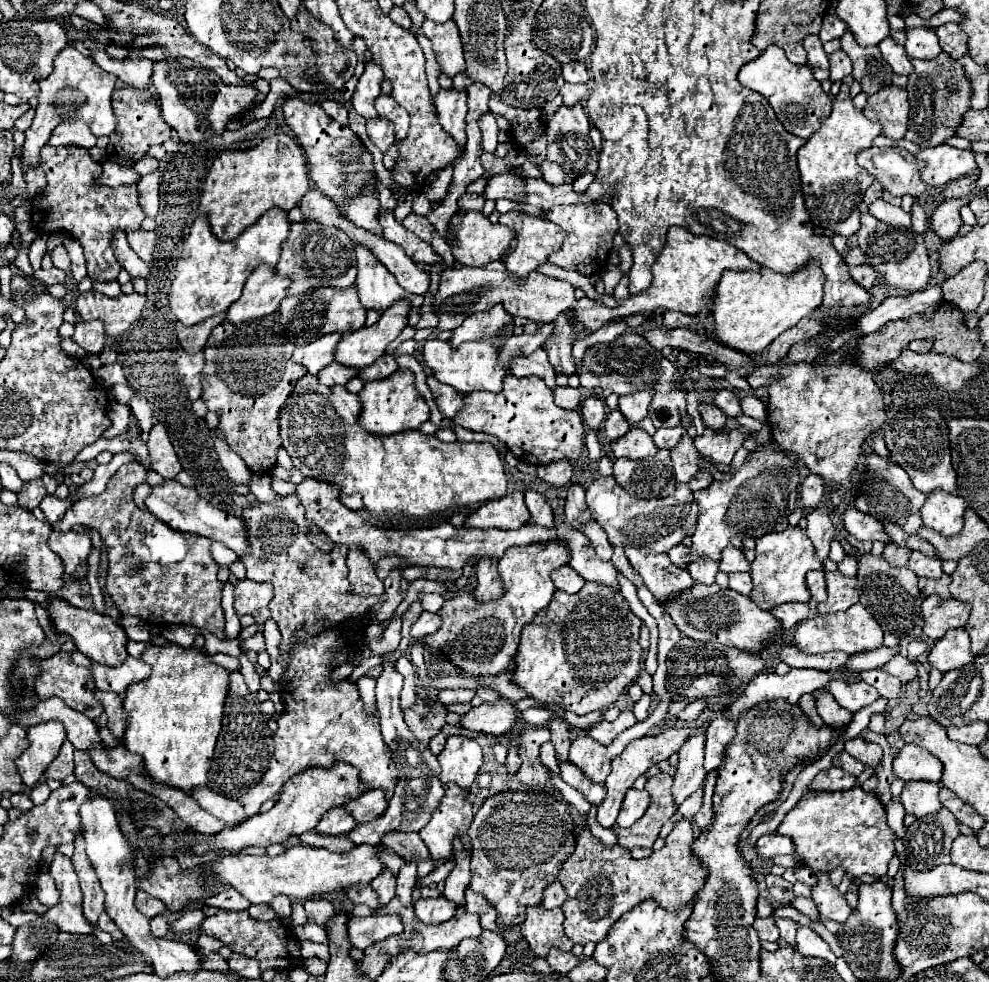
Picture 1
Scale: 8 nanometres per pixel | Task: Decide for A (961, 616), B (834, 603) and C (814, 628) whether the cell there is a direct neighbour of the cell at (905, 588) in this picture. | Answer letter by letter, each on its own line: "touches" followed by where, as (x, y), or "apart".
A: touches (922, 617)
B: touches (858, 588)
C: touches (872, 616)

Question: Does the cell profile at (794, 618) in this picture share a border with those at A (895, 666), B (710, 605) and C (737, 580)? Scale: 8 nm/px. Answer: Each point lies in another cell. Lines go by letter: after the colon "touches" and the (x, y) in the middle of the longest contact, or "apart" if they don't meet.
A: apart
B: touches (777, 620)
C: apart

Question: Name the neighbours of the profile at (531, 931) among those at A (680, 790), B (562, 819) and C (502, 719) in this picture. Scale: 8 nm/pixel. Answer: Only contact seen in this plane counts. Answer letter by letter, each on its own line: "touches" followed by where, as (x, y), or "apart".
A: apart
B: touches (527, 908)
C: apart

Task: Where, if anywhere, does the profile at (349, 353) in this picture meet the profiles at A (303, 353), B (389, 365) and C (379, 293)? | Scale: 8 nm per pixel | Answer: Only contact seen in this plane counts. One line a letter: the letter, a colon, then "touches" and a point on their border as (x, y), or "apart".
A: touches (336, 347)
B: touches (374, 361)
C: touches (397, 301)

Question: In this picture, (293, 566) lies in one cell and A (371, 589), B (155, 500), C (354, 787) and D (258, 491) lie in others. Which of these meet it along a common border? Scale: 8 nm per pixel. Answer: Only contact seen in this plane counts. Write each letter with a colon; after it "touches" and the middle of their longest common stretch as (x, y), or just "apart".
A: touches (349, 581)
B: touches (247, 536)
C: touches (325, 768)
D: touches (268, 501)

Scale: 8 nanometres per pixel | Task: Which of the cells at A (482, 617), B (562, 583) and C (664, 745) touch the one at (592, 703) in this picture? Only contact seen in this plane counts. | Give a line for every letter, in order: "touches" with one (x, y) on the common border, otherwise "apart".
A: touches (530, 622)
B: touches (569, 593)
C: apart

